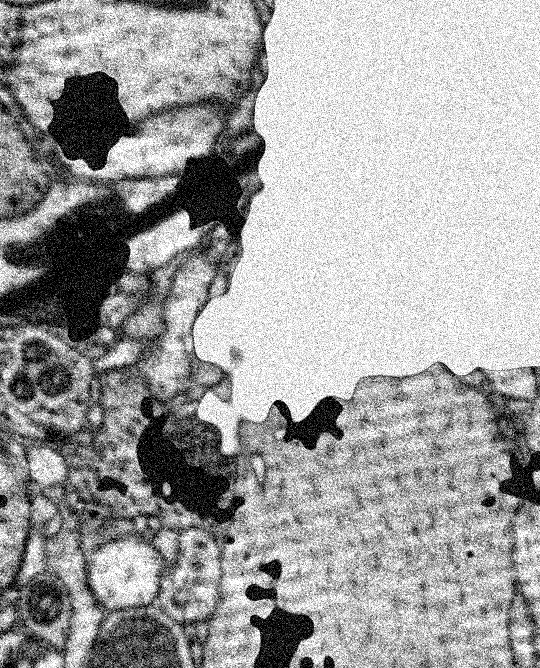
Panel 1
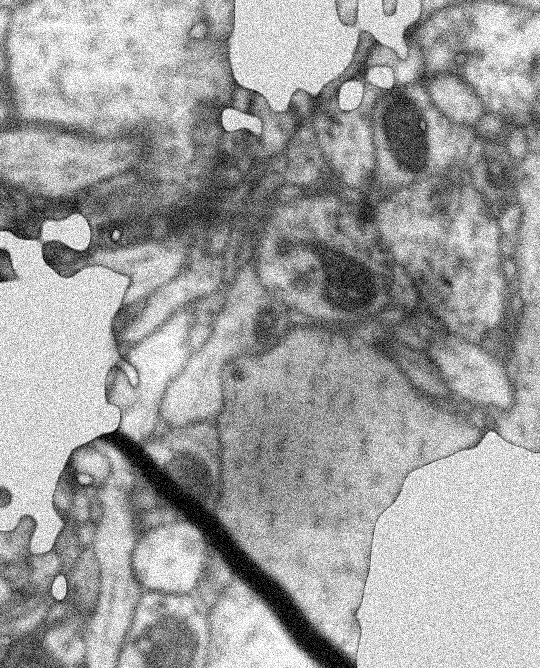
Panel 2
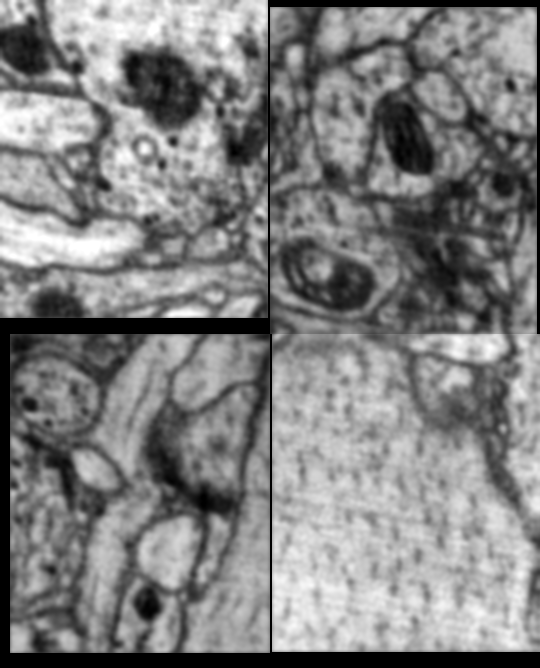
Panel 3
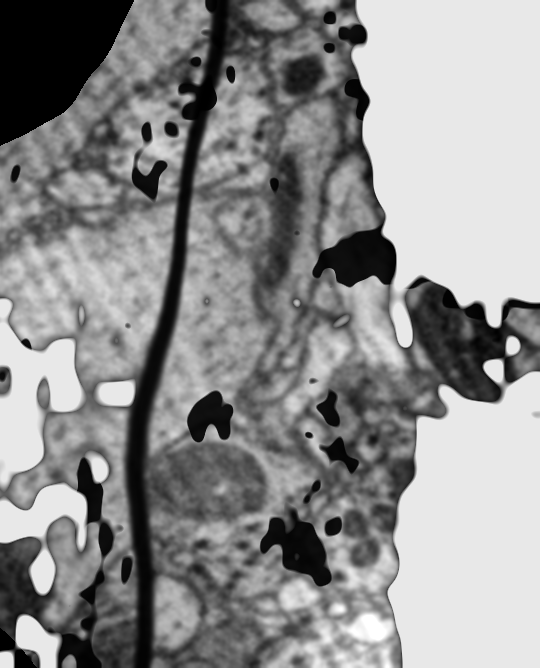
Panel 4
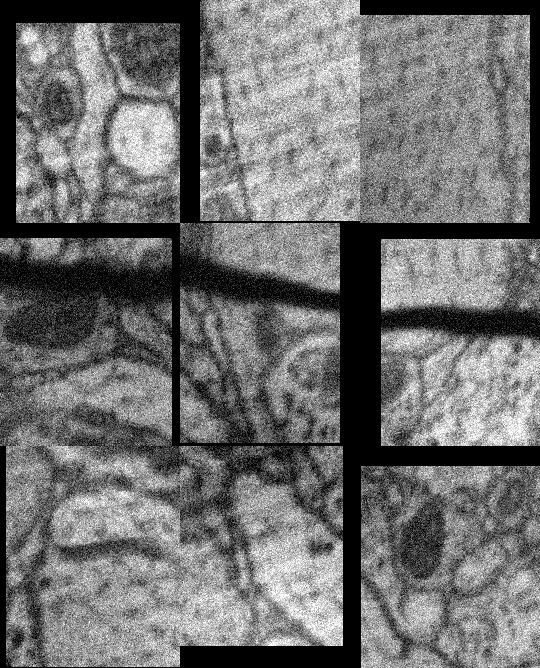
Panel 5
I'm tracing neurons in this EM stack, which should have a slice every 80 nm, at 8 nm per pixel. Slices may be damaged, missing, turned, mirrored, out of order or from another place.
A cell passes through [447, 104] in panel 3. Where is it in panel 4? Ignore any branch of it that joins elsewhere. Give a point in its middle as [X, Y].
[266, 13]

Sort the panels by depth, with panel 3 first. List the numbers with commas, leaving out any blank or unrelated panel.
3, 2, 5, 1, 4

